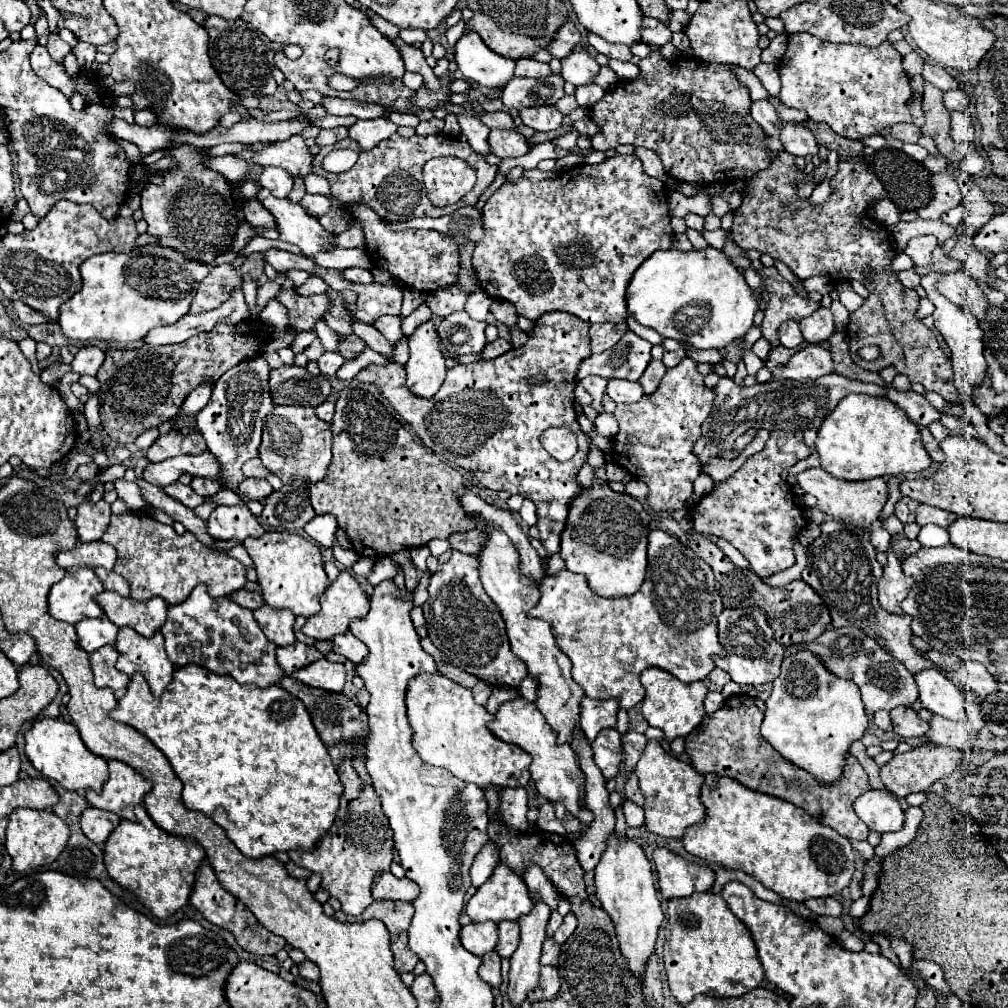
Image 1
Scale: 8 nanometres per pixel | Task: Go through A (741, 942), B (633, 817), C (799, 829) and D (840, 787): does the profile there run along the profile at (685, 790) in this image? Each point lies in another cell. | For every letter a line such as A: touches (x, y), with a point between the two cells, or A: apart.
A: apart
B: touches (644, 815)
C: touches (704, 808)
D: touches (695, 769)

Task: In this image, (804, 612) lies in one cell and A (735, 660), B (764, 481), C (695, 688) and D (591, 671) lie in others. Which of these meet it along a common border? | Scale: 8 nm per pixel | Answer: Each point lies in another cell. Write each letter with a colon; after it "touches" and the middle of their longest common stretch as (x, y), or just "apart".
A: touches (767, 620)
B: touches (756, 575)
C: apart
D: touches (713, 573)

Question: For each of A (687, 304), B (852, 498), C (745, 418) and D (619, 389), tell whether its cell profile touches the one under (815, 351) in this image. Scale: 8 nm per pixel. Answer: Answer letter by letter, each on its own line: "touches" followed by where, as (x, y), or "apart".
A: apart
B: apart
C: touches (802, 381)
D: apart

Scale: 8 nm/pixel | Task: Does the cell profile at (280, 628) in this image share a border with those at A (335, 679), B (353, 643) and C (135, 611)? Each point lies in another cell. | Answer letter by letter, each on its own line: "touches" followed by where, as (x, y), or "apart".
A: apart
B: apart
C: apart

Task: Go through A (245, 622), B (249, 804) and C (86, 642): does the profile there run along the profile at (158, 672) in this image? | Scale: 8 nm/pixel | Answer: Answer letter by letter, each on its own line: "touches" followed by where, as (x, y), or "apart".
A: touches (164, 649)
B: touches (149, 686)
C: touches (116, 636)

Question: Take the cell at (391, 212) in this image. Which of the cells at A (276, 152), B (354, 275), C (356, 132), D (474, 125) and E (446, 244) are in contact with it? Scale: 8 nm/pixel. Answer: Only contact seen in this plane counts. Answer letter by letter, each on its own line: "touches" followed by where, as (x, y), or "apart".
A: touches (312, 164)
B: apart
C: touches (373, 146)
D: touches (474, 150)
E: touches (371, 209)

